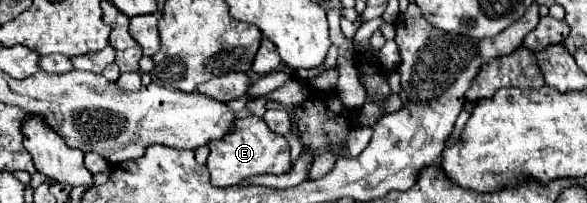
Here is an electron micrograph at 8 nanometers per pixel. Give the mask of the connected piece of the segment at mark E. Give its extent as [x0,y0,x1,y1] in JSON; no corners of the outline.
[206,116,290,186]

